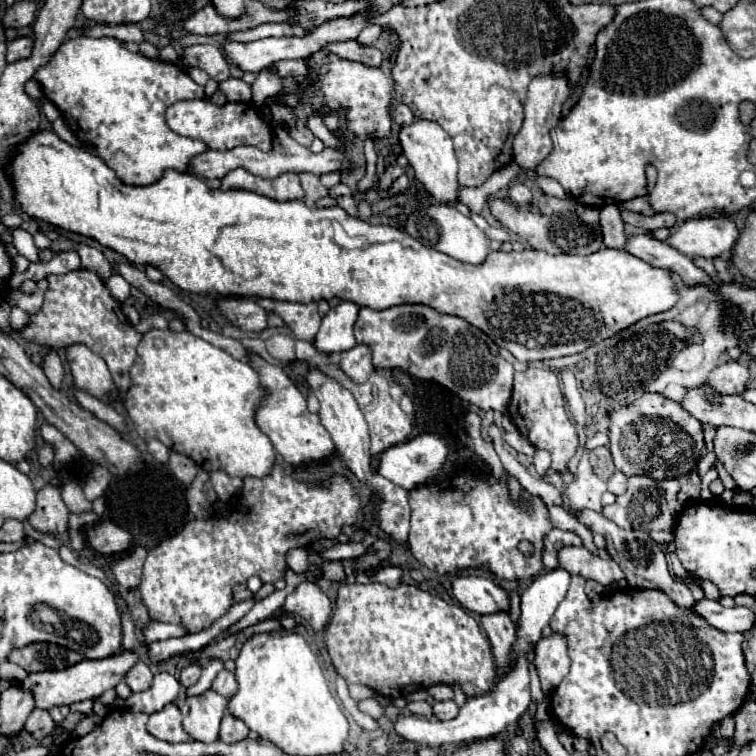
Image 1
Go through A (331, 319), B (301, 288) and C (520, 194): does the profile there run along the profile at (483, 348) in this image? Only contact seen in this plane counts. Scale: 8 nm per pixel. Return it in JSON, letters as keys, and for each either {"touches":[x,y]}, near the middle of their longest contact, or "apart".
{"A":{"touches":[354,326]},"B":{"touches":[440,312]},"C":"apart"}

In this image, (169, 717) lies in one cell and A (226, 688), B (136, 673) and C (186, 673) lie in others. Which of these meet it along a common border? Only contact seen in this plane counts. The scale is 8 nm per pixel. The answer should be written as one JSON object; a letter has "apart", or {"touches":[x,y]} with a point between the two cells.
{"A":"apart","B":"apart","C":"apart"}

